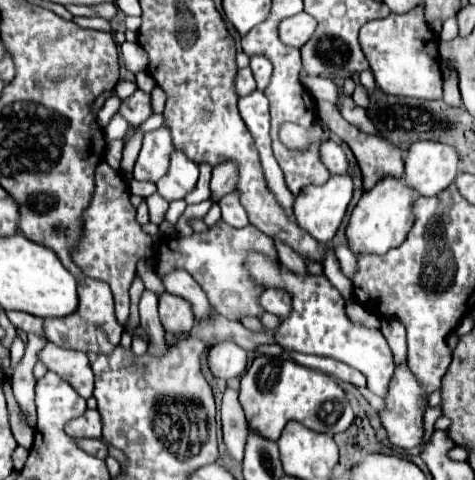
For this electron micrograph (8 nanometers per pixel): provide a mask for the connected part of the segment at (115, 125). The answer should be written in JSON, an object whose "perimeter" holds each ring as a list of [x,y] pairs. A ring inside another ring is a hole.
{"perimeter":[[[116,113],[116,115],[110,119],[108,127],[106,127],[106,141],[110,143],[110,141],[114,141],[114,139],[122,139],[124,133],[126,133],[126,129],[128,129],[128,121],[126,121],[120,113]]]}

